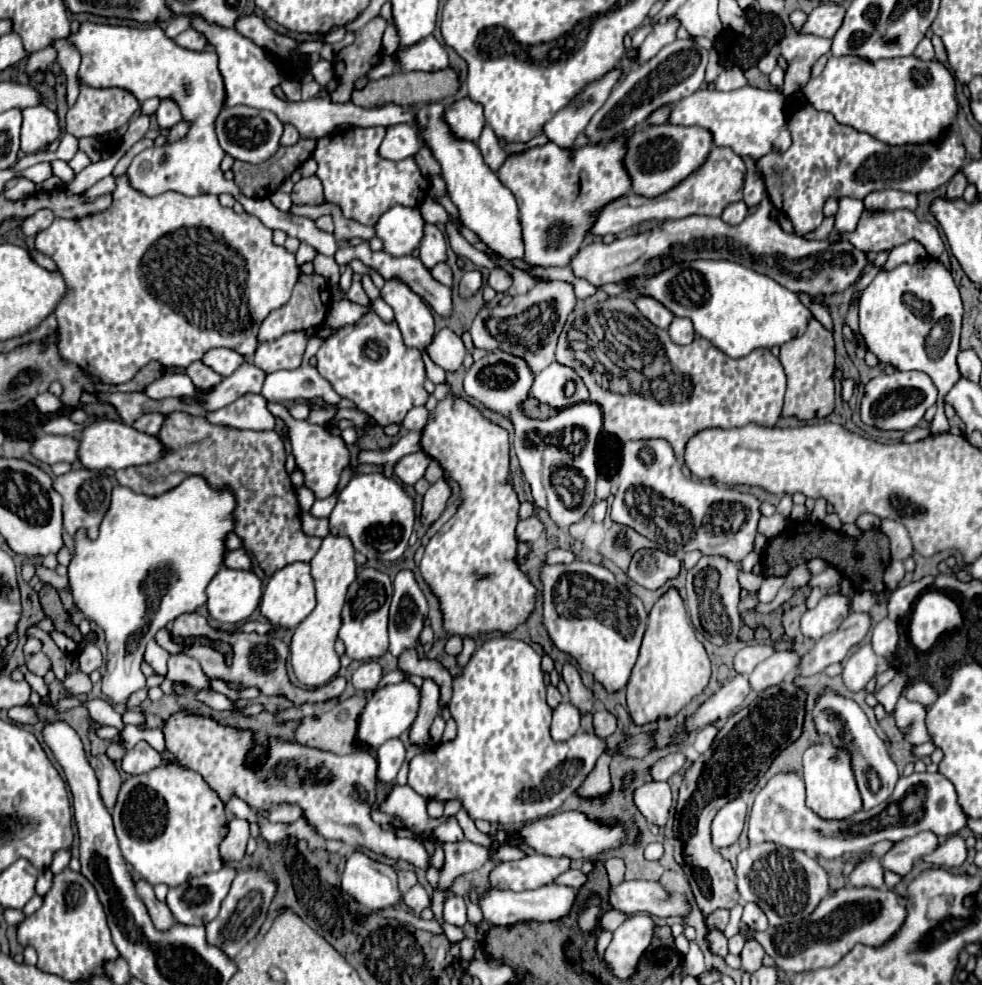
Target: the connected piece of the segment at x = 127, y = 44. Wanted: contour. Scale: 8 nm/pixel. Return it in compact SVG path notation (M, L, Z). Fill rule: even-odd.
M81 22L75 34L67 38L83 56L79 78L81 82L93 88L125 88L133 92L139 102L147 98L171 98L179 110L181 120L189 124L187 134L171 146L161 148L147 148L139 152L127 176L139 192L147 196L155 196L167 190L181 192L185 196L199 196L199 194L233 194L239 200L247 214L257 216L267 228L283 230L287 236L297 236L301 242L307 242L317 252L325 256L333 256L337 250L337 242L331 234L325 234L315 228L315 222L309 218L293 216L291 212L277 210L269 200L249 200L241 196L239 188L223 178L219 168L225 150L219 146L215 134L215 120L219 112L225 108L225 84L223 76L217 68L217 54L213 50L193 52L177 46L159 26L111 26L111 24L95 24L95 22Z

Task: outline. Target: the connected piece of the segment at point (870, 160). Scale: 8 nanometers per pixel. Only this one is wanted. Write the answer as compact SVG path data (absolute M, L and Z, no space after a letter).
M809 102L789 104L785 122L791 132L791 146L785 152L769 152L755 160L769 200L795 226L797 234L815 230L823 220L823 204L829 196L849 196L863 200L869 192L897 188L895 182L937 182L943 186L955 172L961 170L965 148L957 138L955 128L947 130L939 146L889 146L877 138L857 132L851 126L839 124L829 112L819 112Z

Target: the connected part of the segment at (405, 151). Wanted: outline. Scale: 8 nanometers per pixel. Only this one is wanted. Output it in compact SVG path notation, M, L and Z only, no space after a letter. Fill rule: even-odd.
M411 124L387 126L387 134L379 148L379 154L387 160L405 160L415 156L419 150L419 140Z

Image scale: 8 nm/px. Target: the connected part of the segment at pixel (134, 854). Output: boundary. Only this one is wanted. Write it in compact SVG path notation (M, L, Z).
M163 764L153 772L131 776L123 782L111 816L123 858L133 866L135 874L147 880L151 886L181 886L191 878L203 876L207 872L217 872L225 864L219 856L219 844L227 836L227 810L217 792L195 770L179 768L175 764Z

